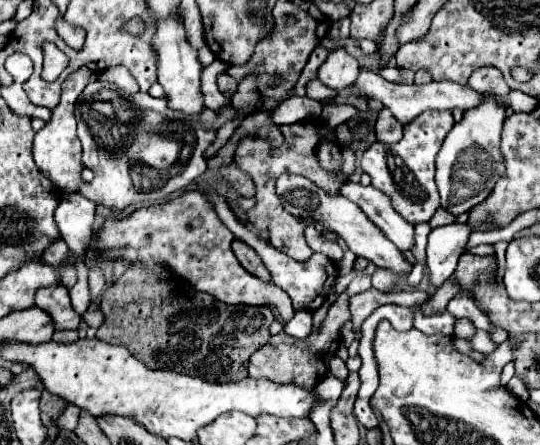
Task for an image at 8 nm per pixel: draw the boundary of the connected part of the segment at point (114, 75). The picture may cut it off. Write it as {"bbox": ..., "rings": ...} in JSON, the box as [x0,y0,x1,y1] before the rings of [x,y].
{"bbox":[99,67,139,93],"rings":[[[111,67],[107,71],[103,71],[99,75],[101,81],[109,81],[109,83],[115,83],[121,91],[125,93],[137,93],[139,91],[139,85],[137,81],[133,79],[133,75],[125,69],[125,67]]]}

